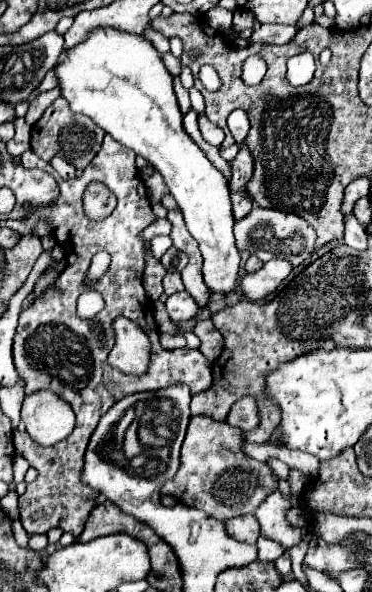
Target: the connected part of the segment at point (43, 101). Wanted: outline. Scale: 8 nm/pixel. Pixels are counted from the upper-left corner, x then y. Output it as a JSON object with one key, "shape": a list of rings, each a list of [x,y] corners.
{"shape":[[[59,87],[49,89],[49,91],[45,91],[45,93],[39,93],[39,95],[29,103],[29,111],[27,111],[27,115],[25,115],[25,121],[27,121],[29,125],[37,123],[37,119],[43,115],[43,111],[45,111],[57,97],[61,97],[61,89],[59,89]]]}

